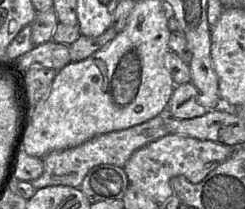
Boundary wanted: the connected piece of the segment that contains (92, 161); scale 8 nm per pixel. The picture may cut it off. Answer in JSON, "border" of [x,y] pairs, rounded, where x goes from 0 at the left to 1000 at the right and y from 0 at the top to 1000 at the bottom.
{"border":[[[682,507],[682,522],[653,550],[580,593],[400,646],[298,708],[212,722],[171,756],[180,775],[176,833],[155,856],[118,871],[151,909],[224,885],[322,900],[359,818],[384,794],[457,785],[506,804],[514,775],[551,722],[690,641],[690,617],[682,612],[686,560],[694,550]]]}

